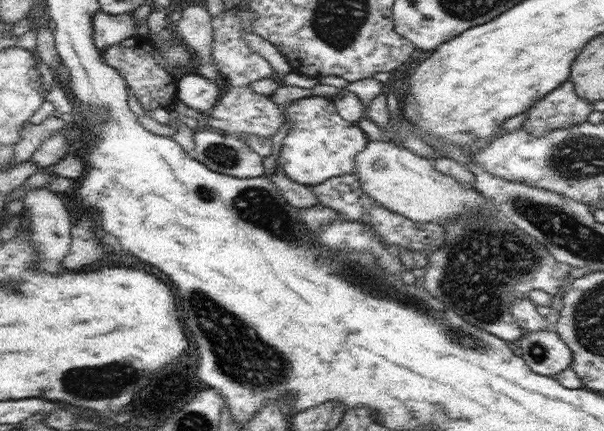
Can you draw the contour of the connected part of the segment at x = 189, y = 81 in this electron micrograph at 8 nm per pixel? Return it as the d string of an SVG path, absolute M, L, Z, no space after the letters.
M199 73L179 78L176 88L177 99L200 113L210 112L222 95L215 80L204 78Z

